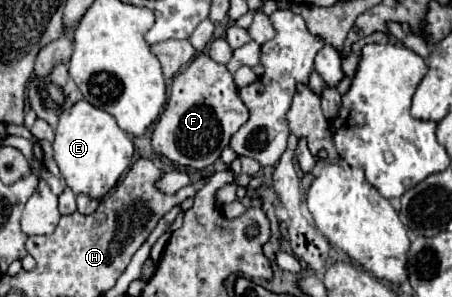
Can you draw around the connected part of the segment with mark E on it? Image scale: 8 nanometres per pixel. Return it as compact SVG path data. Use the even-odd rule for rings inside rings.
M78 101L70 111L60 115L54 139L54 161L60 167L62 179L76 195L84 193L90 199L102 199L130 167L132 153L132 137L118 127L110 113L88 101Z

